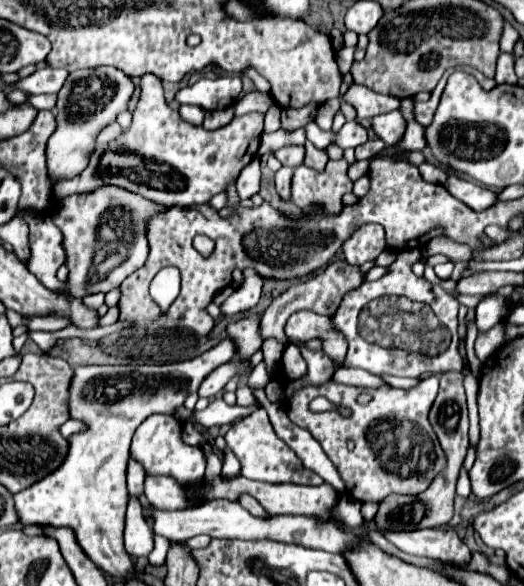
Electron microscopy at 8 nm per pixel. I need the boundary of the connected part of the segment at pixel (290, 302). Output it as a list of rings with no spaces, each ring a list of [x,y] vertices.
[[[332,262],[328,264],[322,272],[314,274],[312,278],[304,280],[304,282],[298,282],[294,286],[290,286],[282,296],[274,298],[272,304],[268,306],[268,310],[262,314],[260,318],[260,334],[262,338],[276,338],[278,342],[282,342],[284,346],[288,346],[289,342],[284,331],[286,326],[286,320],[298,312],[298,310],[314,310],[318,314],[326,314],[326,316],[332,316],[342,300],[342,296],[352,290],[352,288],[358,288],[362,284],[362,272],[358,270],[358,266],[350,266],[346,262]]]

